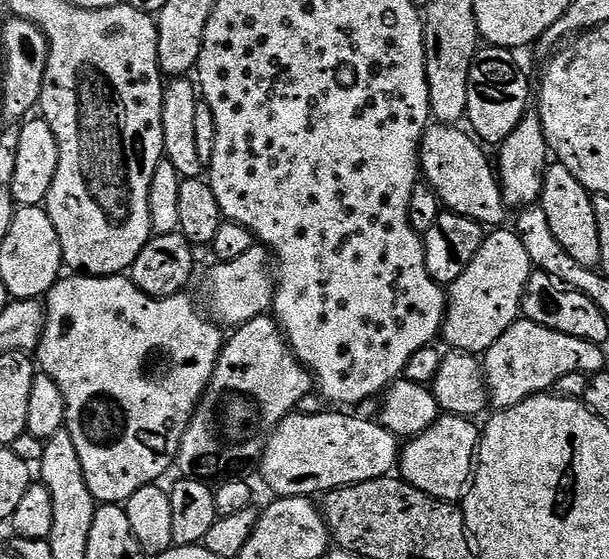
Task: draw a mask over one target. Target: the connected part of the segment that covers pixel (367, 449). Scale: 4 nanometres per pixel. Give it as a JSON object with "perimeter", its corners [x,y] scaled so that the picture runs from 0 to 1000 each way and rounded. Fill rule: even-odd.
{"perimeter":[[[563,735],[519,737],[514,744],[475,741],[447,773],[424,825],[424,839],[447,871],[447,887],[504,887],[550,880],[571,866],[593,866],[639,850],[652,835],[658,789],[616,750],[563,744]]]}

